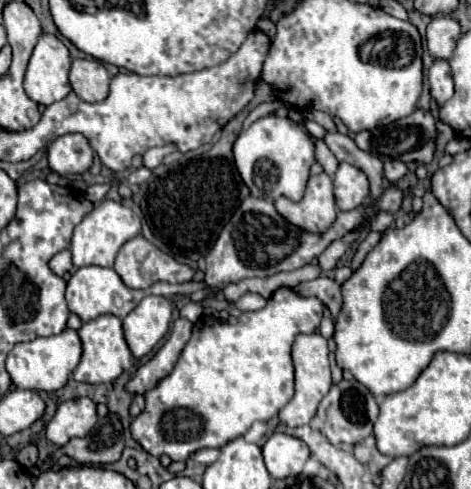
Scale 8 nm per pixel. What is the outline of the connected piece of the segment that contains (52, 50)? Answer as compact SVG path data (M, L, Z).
M43 33L33 49L33 55L29 59L27 73L25 73L25 93L29 95L29 99L33 99L35 103L45 105L45 107L55 101L61 101L71 91L71 85L67 79L69 67L71 67L71 57L69 57L67 47L55 35Z

